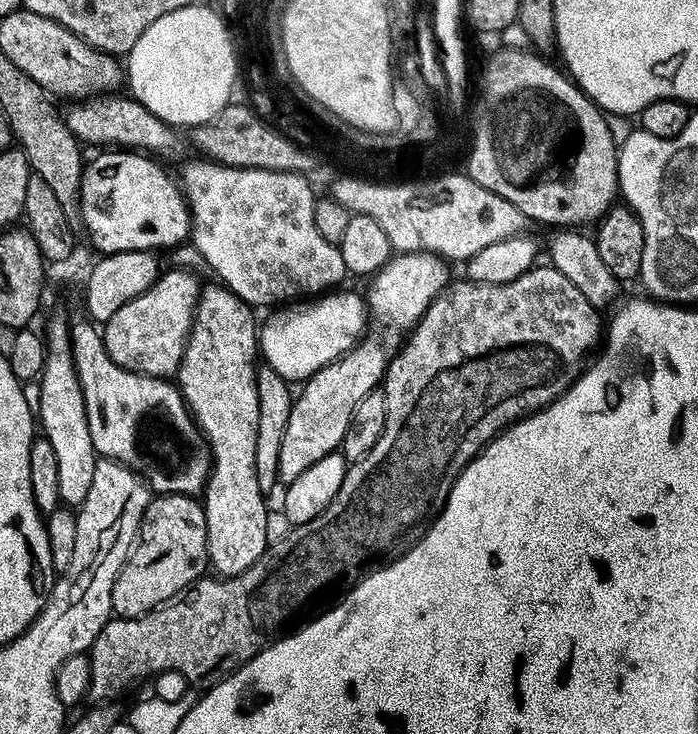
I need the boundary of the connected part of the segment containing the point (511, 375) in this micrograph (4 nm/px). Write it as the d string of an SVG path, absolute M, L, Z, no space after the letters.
M533 266L526 274L514 278L514 282L506 282L505 284L477 284L467 278L461 278L457 284L456 281L449 283L443 292L439 292L432 305L424 311L424 316L419 324L415 325L414 331L411 333L411 335L413 334L412 341L405 346L400 356L393 355L391 357L388 371L384 374L382 390L386 394L386 410L388 413L386 414L386 426L382 430L382 438L378 438L378 442L374 442L374 450L370 450L370 454L366 454L366 458L362 458L362 462L347 465L344 481L336 497L313 520L293 527L291 529L293 532L289 534L288 540L280 540L277 544L276 541L269 543L263 554L254 562L254 566L250 566L245 572L239 572L237 576L215 578L216 580L201 578L195 584L184 589L171 602L161 604L159 608L145 612L144 615L136 617L135 620L123 618L109 620L90 649L90 657L92 656L92 700L96 702L107 701L120 694L116 692L120 692L124 688L124 668L133 668L136 672L152 672L151 674L159 674L172 668L175 672L180 672L189 682L204 680L211 672L231 674L240 665L247 664L249 660L256 657L260 651L268 647L277 638L283 637L289 630L303 625L313 615L312 608L317 607L316 609L319 609L321 607L319 604L323 596L337 595L336 597L339 597L353 587L357 580L364 579L381 562L391 562L396 557L409 552L424 537L429 524L444 509L444 503L448 500L452 483L462 475L464 467L504 429L512 427L516 421L532 415L533 412L547 408L549 404L553 404L557 398L562 396L575 380L580 379L581 372L585 371L586 361L593 355L592 347L596 343L596 347L601 343L601 313L589 302L586 294L582 294L582 290L578 290L578 286L574 286L574 282L570 282L570 278L566 278L566 274L548 272L540 273L539 267Z

